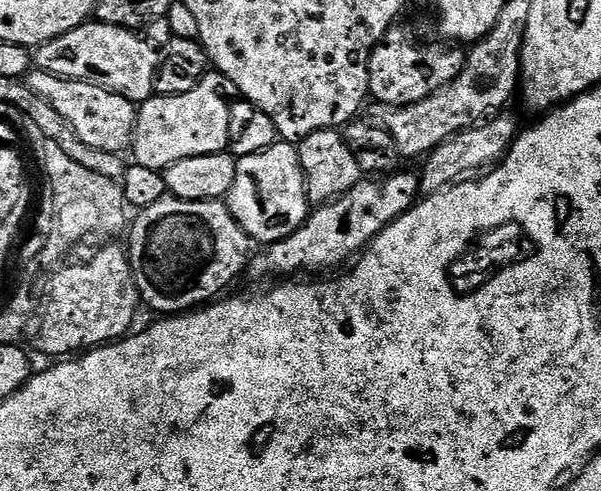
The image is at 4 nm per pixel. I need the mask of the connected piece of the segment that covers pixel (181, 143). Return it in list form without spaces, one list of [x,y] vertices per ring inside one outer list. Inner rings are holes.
[[[207,73],[191,89],[191,93],[178,95],[154,94],[152,99],[137,107],[137,124],[133,127],[133,141],[131,152],[133,159],[147,169],[165,172],[175,161],[183,161],[183,157],[199,157],[203,153],[219,153],[226,150],[229,145],[229,98],[234,98],[233,82],[225,75]]]

